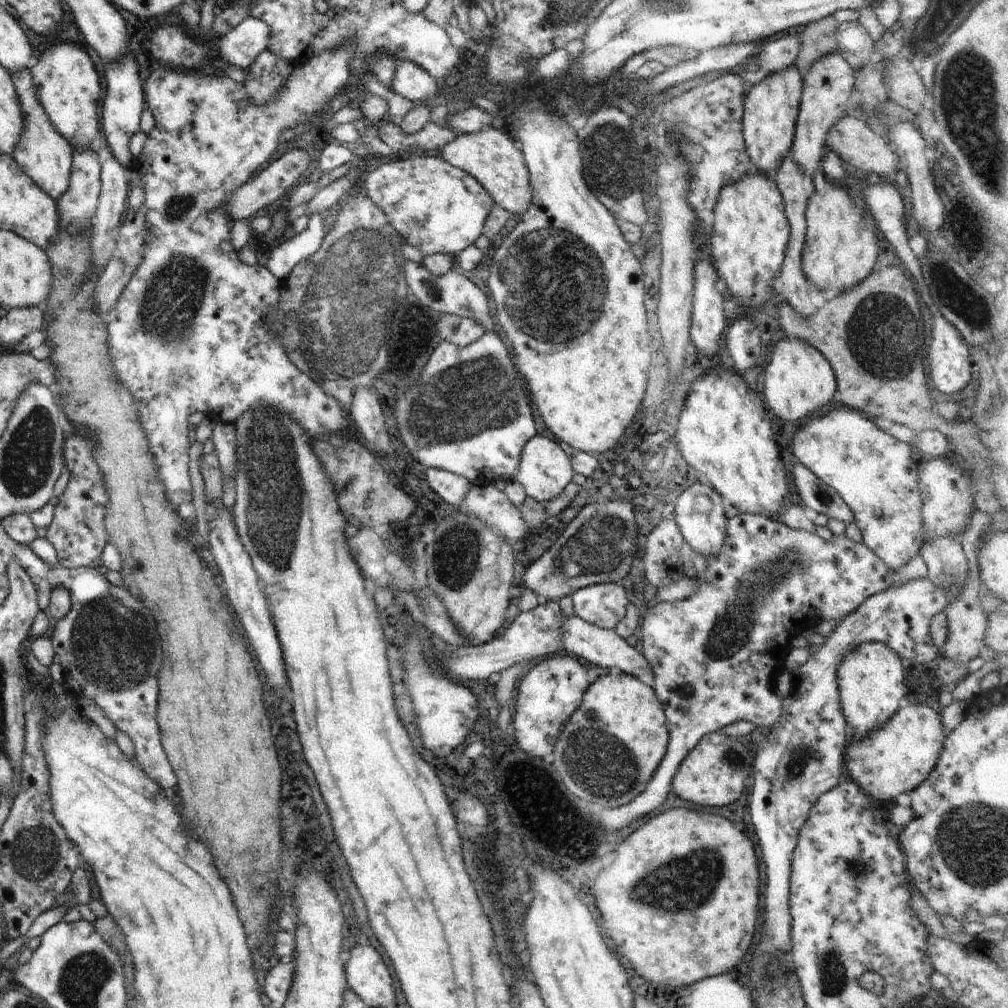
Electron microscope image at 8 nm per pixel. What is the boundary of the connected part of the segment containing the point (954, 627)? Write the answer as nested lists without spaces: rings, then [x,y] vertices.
[[[968,582],[959,599],[949,603],[948,609],[944,612],[947,616],[947,641],[941,646],[940,655],[964,666],[967,666],[970,660],[974,660],[985,645],[985,632],[988,623],[987,612],[980,599],[981,592],[974,584]]]

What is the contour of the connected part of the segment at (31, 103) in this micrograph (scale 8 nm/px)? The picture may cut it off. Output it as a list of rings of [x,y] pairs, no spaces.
[[[24,67],[14,72],[9,72],[15,91],[17,92],[18,104],[21,106],[23,116],[22,134],[18,142],[13,146],[14,160],[19,167],[55,201],[62,196],[69,185],[71,173],[71,156],[73,148],[50,122],[48,115],[44,112],[43,106],[39,103],[36,87],[29,71]]]

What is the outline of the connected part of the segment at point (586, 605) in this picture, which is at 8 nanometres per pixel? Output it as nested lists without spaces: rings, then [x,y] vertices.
[[[615,582],[590,585],[571,594],[574,615],[601,629],[613,629],[627,613],[624,587]]]

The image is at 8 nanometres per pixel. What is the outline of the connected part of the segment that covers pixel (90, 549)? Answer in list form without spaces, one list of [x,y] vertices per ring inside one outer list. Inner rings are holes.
[[[78,436],[66,438],[63,446],[66,470],[71,472],[66,489],[59,496],[53,520],[48,527],[47,537],[56,549],[59,566],[64,568],[102,568],[101,556],[108,543],[103,518],[106,514],[108,496],[102,488],[102,476],[92,458],[92,442]]]

